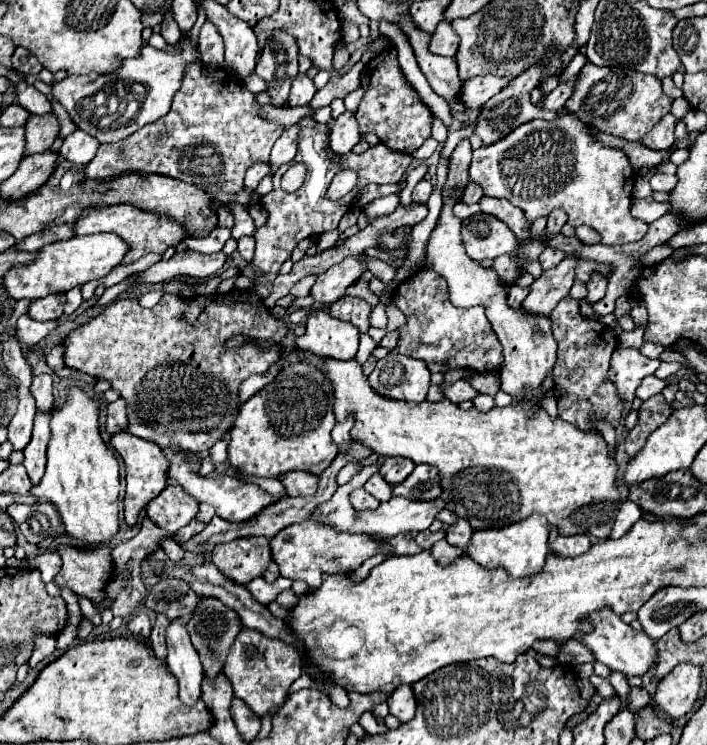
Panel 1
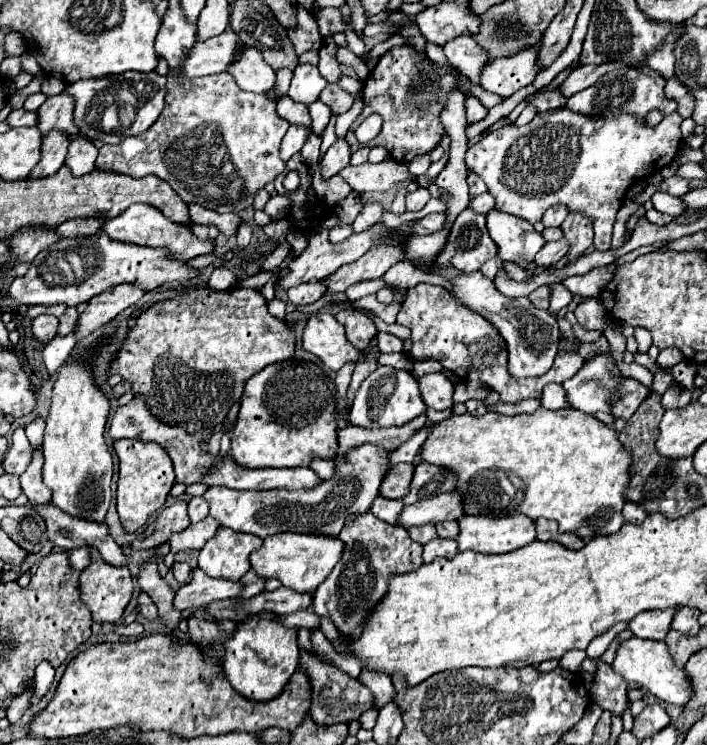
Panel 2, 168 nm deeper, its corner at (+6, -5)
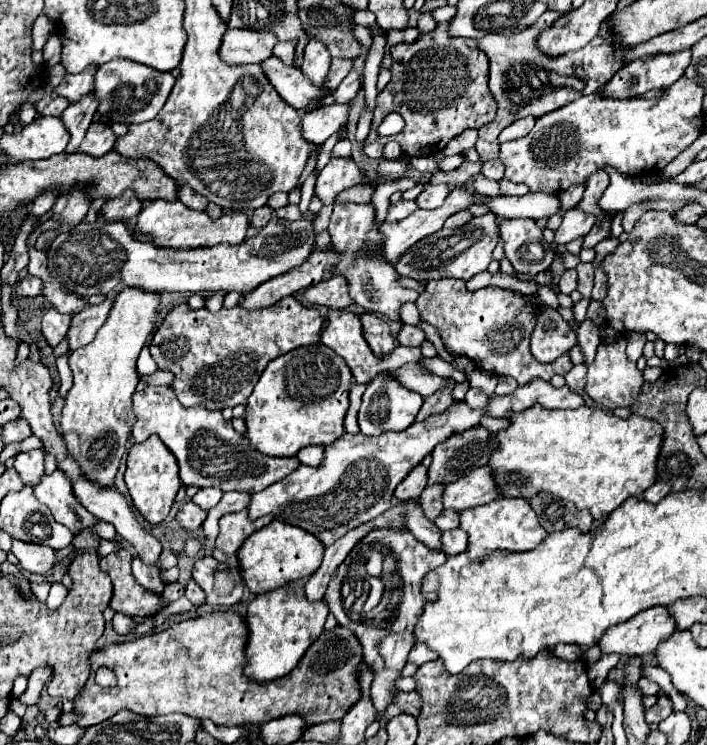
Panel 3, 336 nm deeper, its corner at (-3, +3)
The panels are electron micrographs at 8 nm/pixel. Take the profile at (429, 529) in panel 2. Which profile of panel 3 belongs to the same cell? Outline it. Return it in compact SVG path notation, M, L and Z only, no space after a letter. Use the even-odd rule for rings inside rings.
M433 485L433 487L427 487L419 497L423 513L429 521L435 521L437 515L441 515L441 511L443 511L441 493L443 493L443 485Z

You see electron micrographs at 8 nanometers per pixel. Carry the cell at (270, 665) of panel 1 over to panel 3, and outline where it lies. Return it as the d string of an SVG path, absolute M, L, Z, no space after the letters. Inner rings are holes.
M291 583L291 589L279 587L265 595L257 595L249 603L245 617L249 637L245 645L247 663L243 675L253 681L267 683L291 673L305 655L305 651L311 647L311 643L323 633L327 613L329 609L325 601L311 603L305 599L303 583Z

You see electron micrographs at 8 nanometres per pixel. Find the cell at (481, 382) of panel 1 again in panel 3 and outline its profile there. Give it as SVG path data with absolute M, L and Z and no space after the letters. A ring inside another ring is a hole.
M479 467L471 475L465 475L463 479L449 483L443 491L443 507L453 509L457 513L475 507L485 505L497 497L495 481L489 467Z

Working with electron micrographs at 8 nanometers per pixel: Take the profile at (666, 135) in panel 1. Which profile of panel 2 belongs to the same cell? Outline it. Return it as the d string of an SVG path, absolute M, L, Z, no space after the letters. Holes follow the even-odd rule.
M562 107L562 111L544 111L522 127L506 125L492 131L468 149L466 165L470 171L482 175L488 191L496 197L496 207L500 211L518 215L530 225L538 223L544 211L556 203L566 203L570 211L590 215L590 219L594 221L594 249L606 251L610 249L612 227L616 221L616 213L626 199L626 191L636 181L662 171L676 159L682 147L682 121L684 119L678 115L678 111L674 111L670 115L664 115L664 119L656 127L648 127L642 119L634 115L622 113L614 117L588 117Z

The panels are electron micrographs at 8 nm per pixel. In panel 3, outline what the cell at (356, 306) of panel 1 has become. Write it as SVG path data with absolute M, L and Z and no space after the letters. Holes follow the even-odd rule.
M363 313L361 325L363 325L365 341L369 343L369 347L373 349L375 355L385 355L395 347L395 337L389 331L389 323L381 315Z

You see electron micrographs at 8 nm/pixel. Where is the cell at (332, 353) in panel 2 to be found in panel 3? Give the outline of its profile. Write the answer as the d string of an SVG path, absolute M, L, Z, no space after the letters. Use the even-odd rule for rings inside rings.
M329 309L327 313L327 323L325 323L325 329L321 333L321 343L327 345L329 349L333 349L337 355L341 355L347 363L347 367L351 369L353 377L357 383L367 383L371 377L375 377L377 373L381 371L391 371L395 367L401 367L405 363L411 363L411 361L419 361L421 359L421 351L419 347L415 349L409 349L409 347L395 347L391 351L391 355L383 355L383 359L379 359L379 355L375 355L371 351L371 347L367 345L367 341L363 339L363 331L361 331L361 321L355 313L351 311L345 311L345 309Z

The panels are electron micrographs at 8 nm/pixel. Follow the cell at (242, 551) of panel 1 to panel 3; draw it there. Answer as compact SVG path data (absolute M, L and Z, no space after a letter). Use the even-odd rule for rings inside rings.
M247 511L225 515L219 521L221 531L219 531L219 537L217 537L215 545L225 555L237 555L237 551L241 549L245 539L251 537L261 527L269 525L271 521L273 521L273 515L265 515L265 517L257 519L257 521L251 521L251 519L247 519Z

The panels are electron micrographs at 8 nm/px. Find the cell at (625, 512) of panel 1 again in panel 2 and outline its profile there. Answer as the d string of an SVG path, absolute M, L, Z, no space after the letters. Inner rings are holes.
M628 501L626 505L624 505L624 521L628 521L628 523L634 523L634 525L638 525L638 523L642 523L644 519L646 519L646 511L644 511L644 507L642 505L638 505L638 503L634 503L634 501Z

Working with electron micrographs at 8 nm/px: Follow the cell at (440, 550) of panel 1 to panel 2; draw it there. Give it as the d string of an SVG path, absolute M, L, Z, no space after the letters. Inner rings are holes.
M436 537L434 541L424 545L424 563L432 563L436 557L452 559L456 553L458 553L458 549L456 549L456 541L454 539Z

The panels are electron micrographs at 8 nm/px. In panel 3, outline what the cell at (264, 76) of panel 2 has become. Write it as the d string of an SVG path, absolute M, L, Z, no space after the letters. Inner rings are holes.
M279 57L265 59L261 67L275 91L295 109L311 111L317 107L317 101L325 95L325 91L317 89L309 83L307 77L303 77L299 67L289 67Z

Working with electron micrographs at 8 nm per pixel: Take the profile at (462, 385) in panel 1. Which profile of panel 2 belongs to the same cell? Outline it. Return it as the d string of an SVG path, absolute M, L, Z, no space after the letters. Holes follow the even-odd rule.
M430 373L430 375L420 377L418 387L420 387L420 395L426 407L432 407L438 411L452 407L454 387L442 373Z

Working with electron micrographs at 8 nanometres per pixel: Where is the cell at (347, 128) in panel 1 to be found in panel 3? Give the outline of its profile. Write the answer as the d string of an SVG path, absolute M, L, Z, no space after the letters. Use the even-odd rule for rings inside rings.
M331 159L319 173L315 183L315 195L323 201L323 205L331 205L335 195L351 185L368 184L378 179L371 179L359 173L359 167L353 159Z

